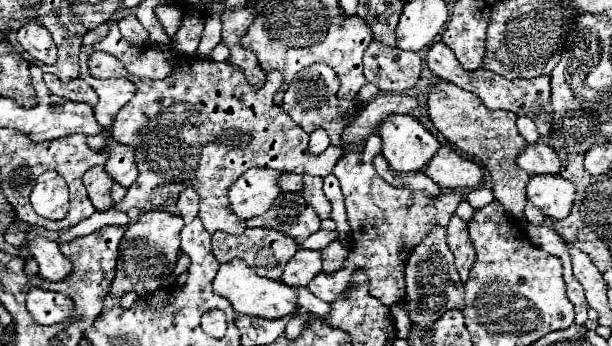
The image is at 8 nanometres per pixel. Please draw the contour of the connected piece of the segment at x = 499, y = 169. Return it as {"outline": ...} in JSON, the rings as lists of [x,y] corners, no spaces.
{"outline":[[[433,79],[433,81],[435,83],[429,85],[429,103],[427,103],[429,119],[433,121],[437,131],[445,135],[447,141],[451,141],[463,153],[477,157],[487,167],[493,179],[495,199],[503,203],[505,211],[515,219],[525,219],[523,205],[527,201],[525,187],[529,181],[529,173],[515,165],[515,157],[519,155],[519,151],[523,151],[527,141],[517,131],[515,125],[517,115],[511,111],[489,109],[483,105],[483,101],[477,95],[463,91],[453,83],[441,79]]]}

